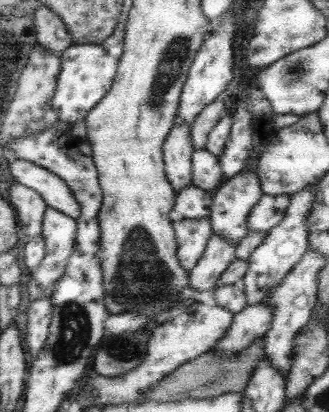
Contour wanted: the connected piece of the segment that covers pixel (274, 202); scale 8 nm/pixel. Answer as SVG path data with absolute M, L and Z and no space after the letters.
M263 194L249 212L248 231L267 233L271 228L279 225L287 212L289 200L291 199L287 195Z

